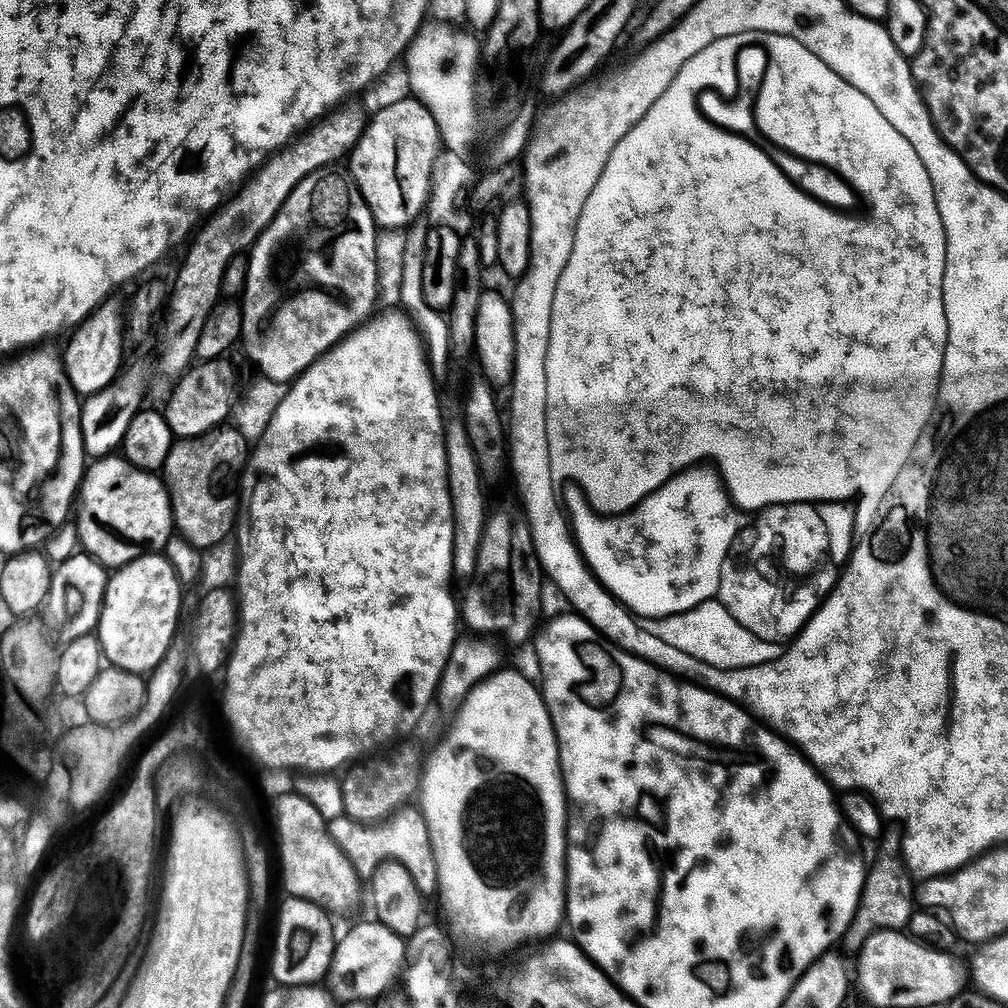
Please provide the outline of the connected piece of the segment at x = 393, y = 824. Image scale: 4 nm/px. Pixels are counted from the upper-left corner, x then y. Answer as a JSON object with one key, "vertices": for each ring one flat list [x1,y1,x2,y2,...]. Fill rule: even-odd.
{"vertices":[[412,804,403,805,383,822,370,825,356,822,345,814,338,816,333,821,329,821,329,835,350,859,359,879,369,879,380,863,391,860,398,864,400,862,404,866,408,872,407,877,413,881,421,897,437,895,436,860,430,842,428,823,425,822,424,813,419,807]]}

